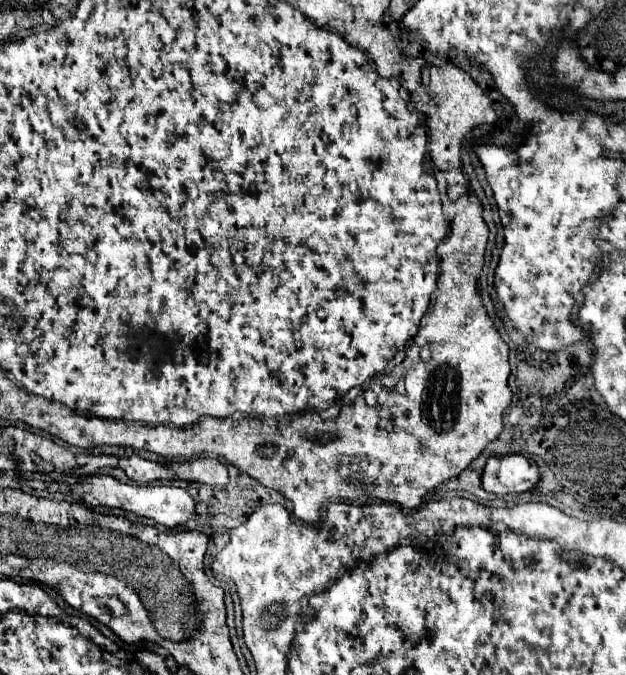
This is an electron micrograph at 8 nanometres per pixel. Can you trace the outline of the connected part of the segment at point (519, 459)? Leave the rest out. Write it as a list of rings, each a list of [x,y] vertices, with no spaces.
[[[522,454],[490,456],[482,472],[482,488],[492,494],[514,494],[532,490],[540,480],[534,460]]]

